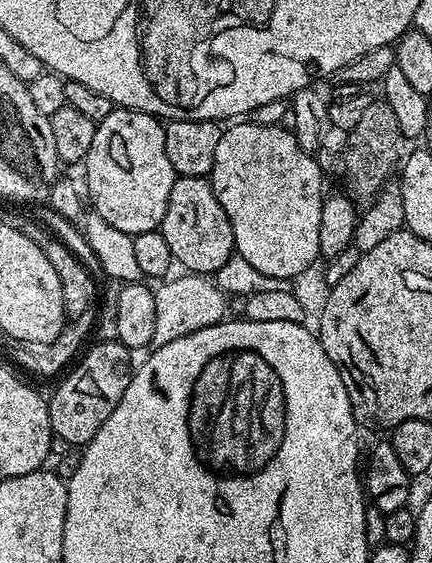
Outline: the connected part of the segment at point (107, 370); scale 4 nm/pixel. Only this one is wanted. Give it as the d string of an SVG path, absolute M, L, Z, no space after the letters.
M95 341L93 345L90 351L87 349L77 359L73 369L61 379L63 382L55 388L54 395L49 395L48 398L50 429L53 437L64 440L72 448L85 447L86 443L92 440L92 436L100 432L100 424L104 424L104 420L112 416L112 408L120 404L120 396L124 396L124 388L128 388L130 383L132 373L130 349L119 341Z

